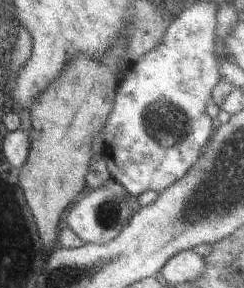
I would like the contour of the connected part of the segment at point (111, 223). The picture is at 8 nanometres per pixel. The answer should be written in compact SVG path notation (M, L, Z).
M107 179L100 187L93 190L86 190L79 202L76 202L67 214L67 226L79 236L85 243L105 244L113 240L127 226L129 219L138 210L141 210L140 200L131 196L130 192L115 179Z

